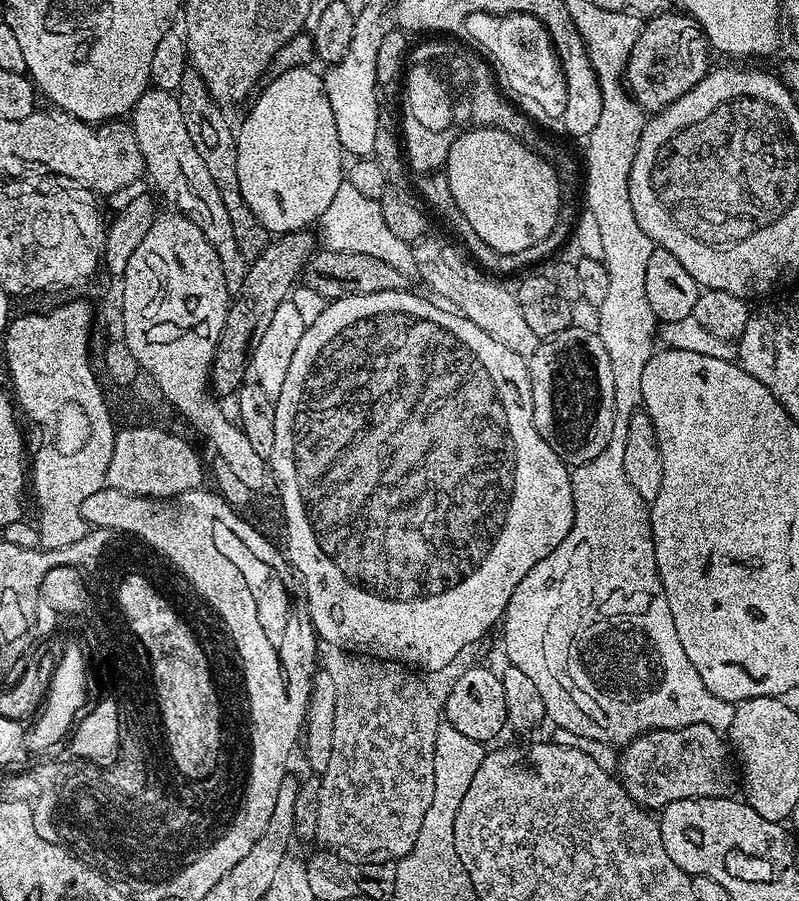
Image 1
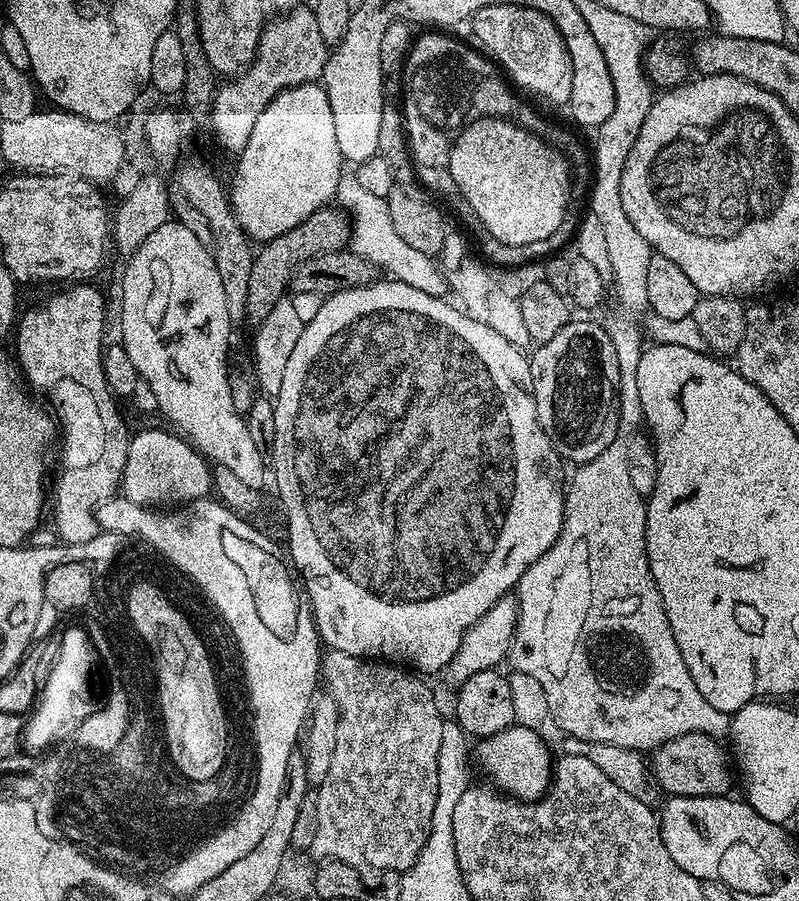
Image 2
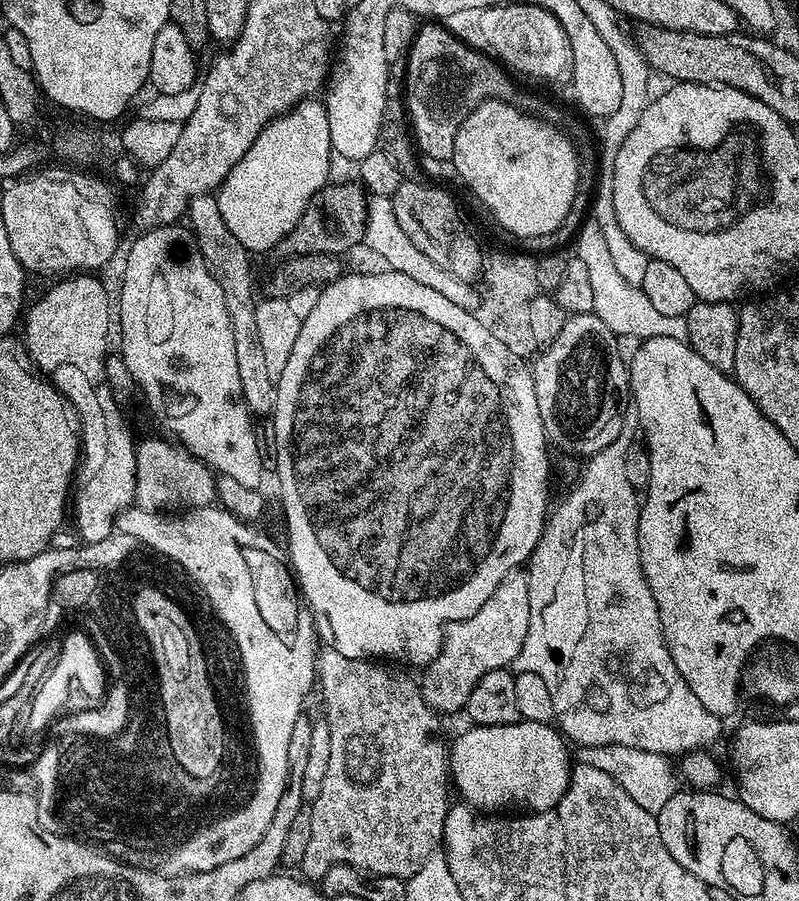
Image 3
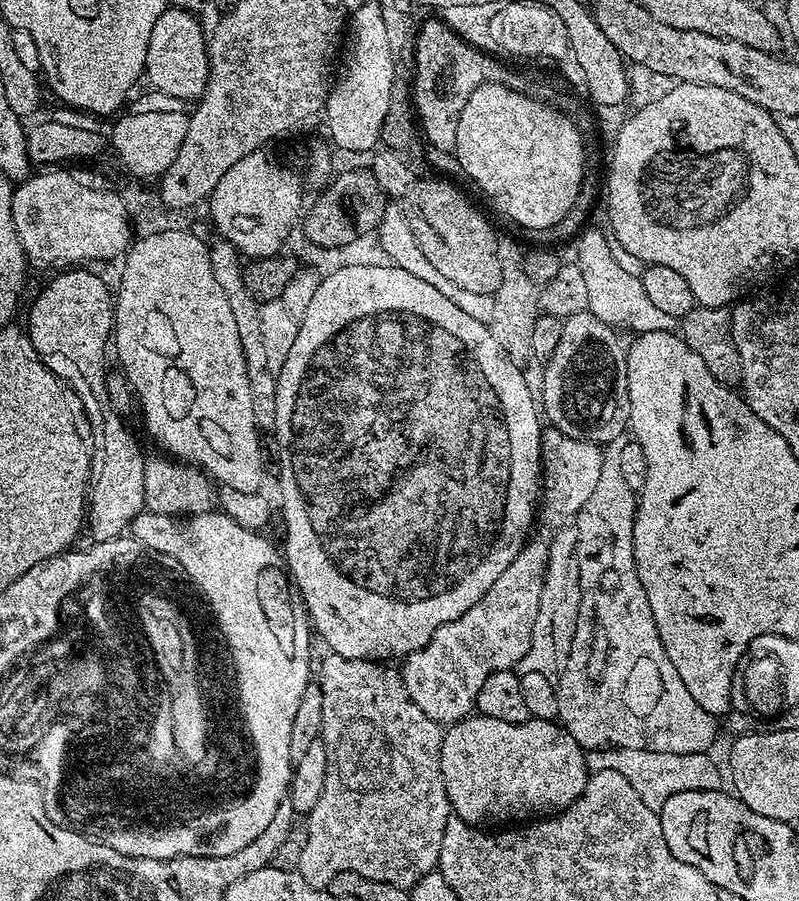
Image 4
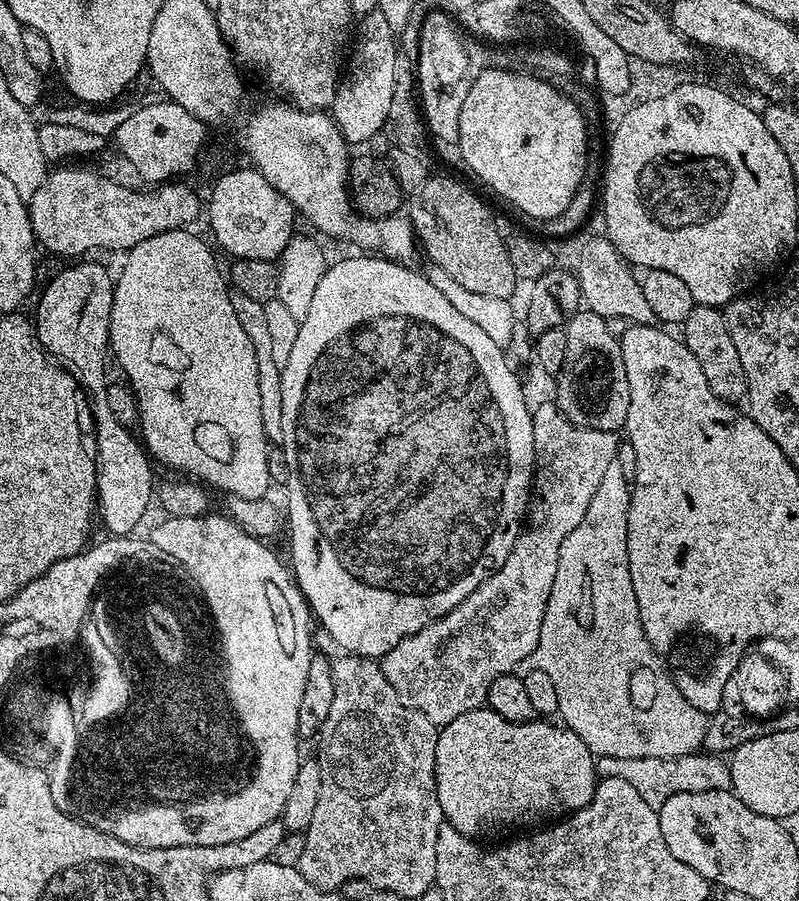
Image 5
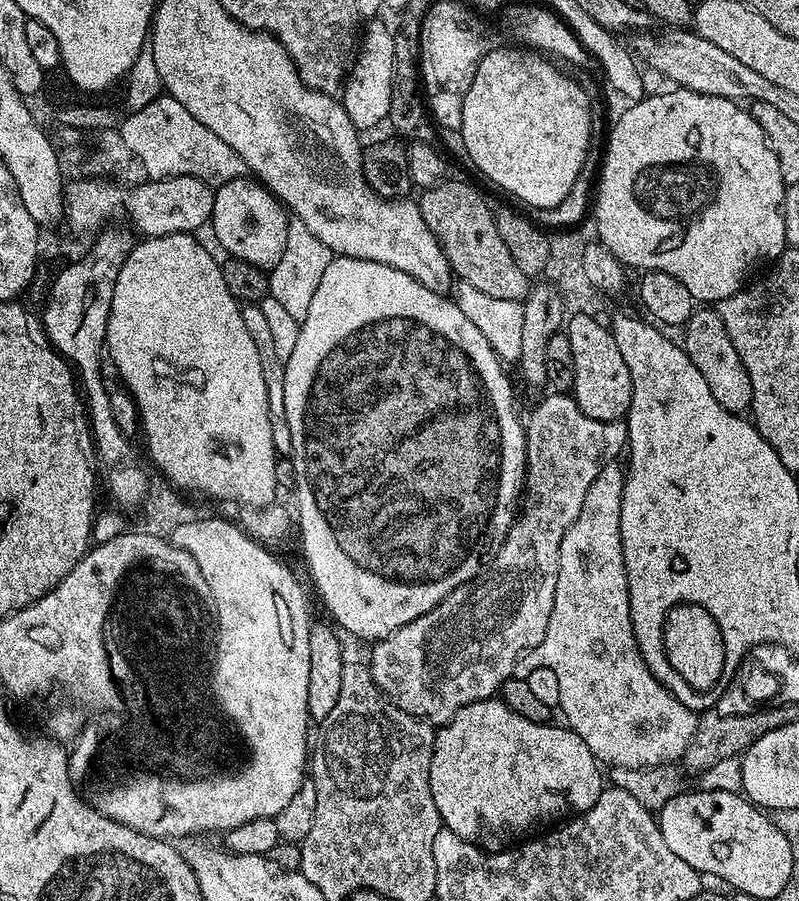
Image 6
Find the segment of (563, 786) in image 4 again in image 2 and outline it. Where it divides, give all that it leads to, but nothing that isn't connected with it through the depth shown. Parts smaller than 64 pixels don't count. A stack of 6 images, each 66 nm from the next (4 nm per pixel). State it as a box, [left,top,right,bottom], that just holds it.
[474,724,554,800]

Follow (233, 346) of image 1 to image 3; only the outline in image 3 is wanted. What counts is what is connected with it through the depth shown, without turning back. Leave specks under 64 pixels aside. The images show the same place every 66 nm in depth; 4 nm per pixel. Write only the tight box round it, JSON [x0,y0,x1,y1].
[278,183,369,257]

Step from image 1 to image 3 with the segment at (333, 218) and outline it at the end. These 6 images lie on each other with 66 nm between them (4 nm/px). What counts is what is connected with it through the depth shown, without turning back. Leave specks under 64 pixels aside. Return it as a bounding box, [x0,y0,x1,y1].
[363,196,482,310]

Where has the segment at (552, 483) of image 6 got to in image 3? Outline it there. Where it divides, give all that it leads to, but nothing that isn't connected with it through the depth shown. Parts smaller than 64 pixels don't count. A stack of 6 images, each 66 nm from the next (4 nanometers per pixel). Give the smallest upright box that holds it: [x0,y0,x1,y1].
[418,570,530,714]

